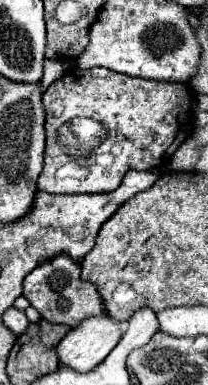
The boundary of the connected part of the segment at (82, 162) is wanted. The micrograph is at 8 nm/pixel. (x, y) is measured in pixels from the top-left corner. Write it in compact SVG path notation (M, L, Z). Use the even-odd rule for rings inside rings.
M105 67L69 69L43 93L43 107L47 149L37 189L47 193L111 193L129 169L149 171L167 163L191 131L191 91L187 87L135 79ZM75 117L95 119L107 131L101 147L85 157L71 157L57 143L57 129Z

